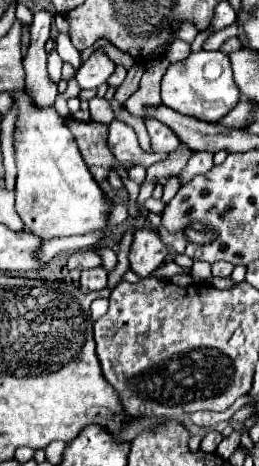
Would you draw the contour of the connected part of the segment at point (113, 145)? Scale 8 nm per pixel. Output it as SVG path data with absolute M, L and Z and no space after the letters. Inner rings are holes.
M114 120L110 124L108 148L120 164L138 164L138 166L144 166L144 168L148 168L148 166L158 162L158 160L164 160L168 156L168 154L148 154L148 152L144 152L138 144L136 132L130 126L126 126L118 120Z

